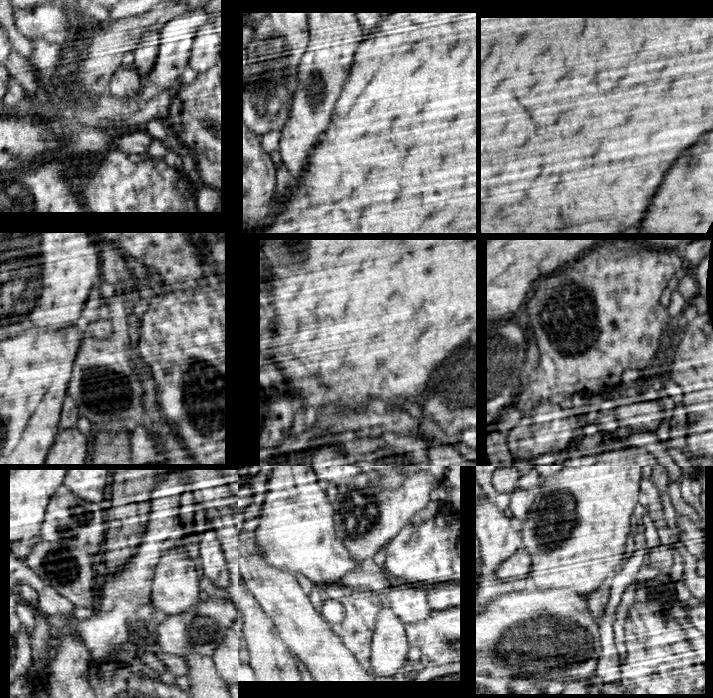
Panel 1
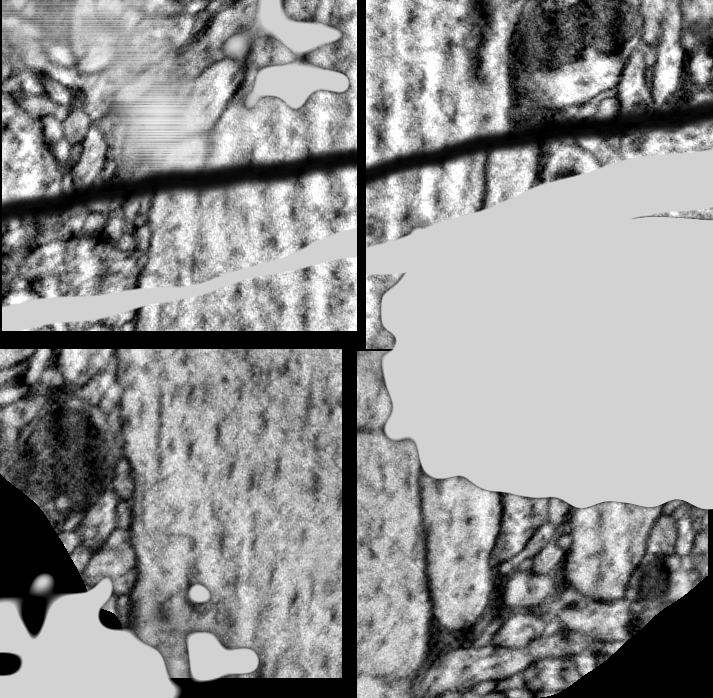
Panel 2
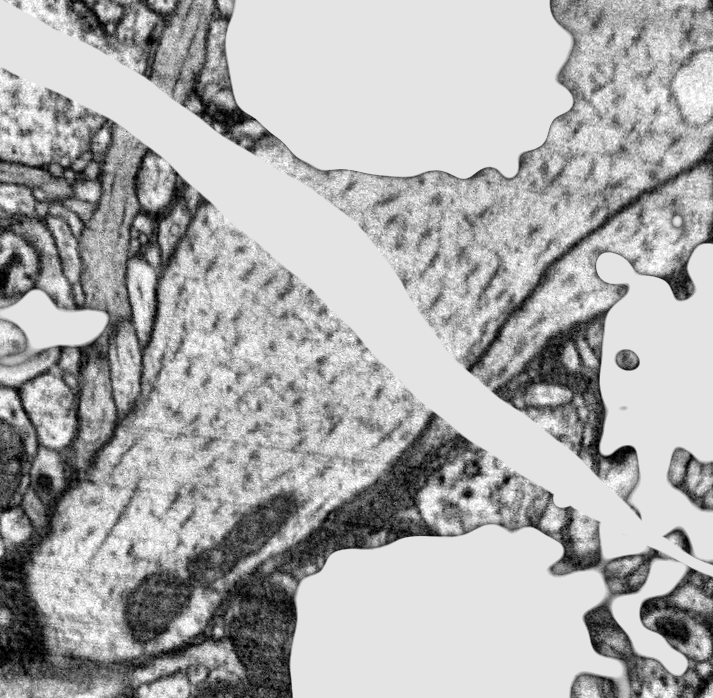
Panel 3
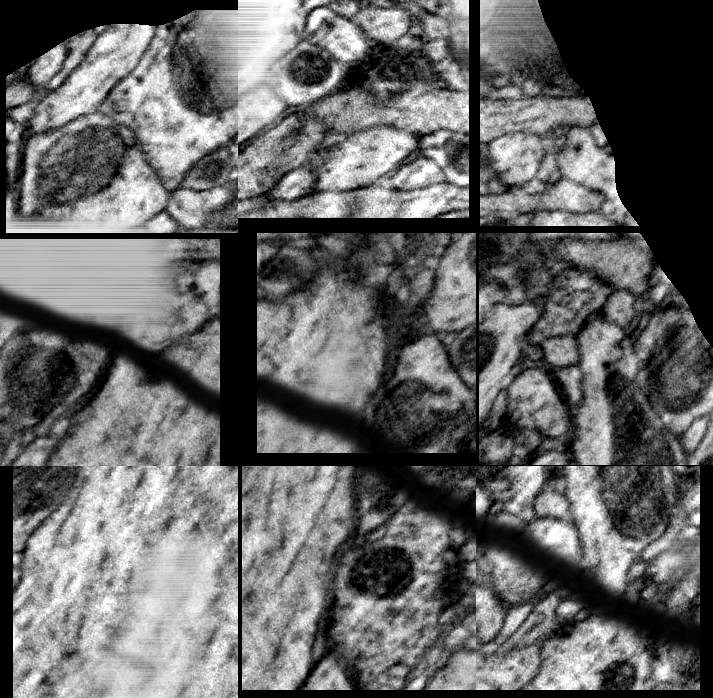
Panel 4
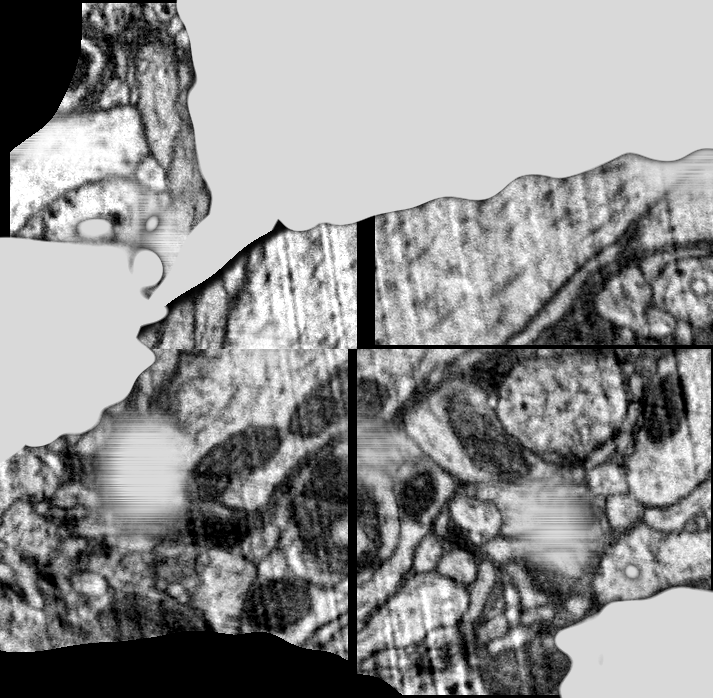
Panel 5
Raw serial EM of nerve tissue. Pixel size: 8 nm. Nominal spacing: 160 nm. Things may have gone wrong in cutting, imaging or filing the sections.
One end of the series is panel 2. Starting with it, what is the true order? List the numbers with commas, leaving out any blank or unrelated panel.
2, 3, 5, 4, 1

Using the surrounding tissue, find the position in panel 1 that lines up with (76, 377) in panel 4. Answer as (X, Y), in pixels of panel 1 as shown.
(249, 182)

